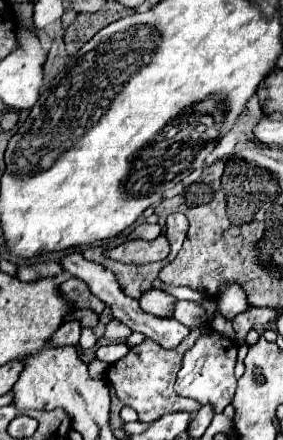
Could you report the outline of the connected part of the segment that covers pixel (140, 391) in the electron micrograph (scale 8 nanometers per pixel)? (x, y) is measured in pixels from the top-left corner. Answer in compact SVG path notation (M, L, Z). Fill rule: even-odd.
M204 327L192 329L190 335L176 349L162 349L152 339L146 339L142 345L132 347L130 353L124 359L120 359L114 365L110 365L106 375L104 375L104 379L108 381L110 387L114 387L118 399L124 405L130 405L138 413L140 421L144 421L144 423L152 423L152 421L160 419L162 415L176 413L176 411L196 413L200 407L194 405L192 399L180 397L174 391L174 381L176 381L176 373L182 367L184 353L202 337L202 333L204 333Z

